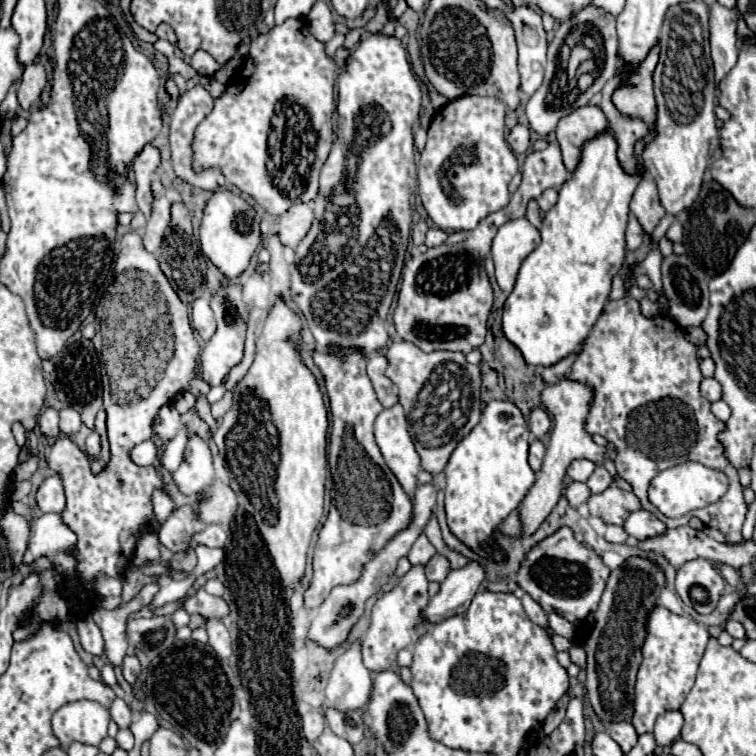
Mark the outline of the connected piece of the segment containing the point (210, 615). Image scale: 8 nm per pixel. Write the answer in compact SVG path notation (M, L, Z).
M200 589L194 597L186 599L184 609L190 615L194 615L194 613L202 615L204 621L208 621L208 619L224 619L230 613L230 607L222 597L208 595L204 589Z

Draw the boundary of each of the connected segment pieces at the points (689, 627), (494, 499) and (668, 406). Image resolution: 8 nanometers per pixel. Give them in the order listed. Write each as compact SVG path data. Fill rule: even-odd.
M654 605L646 617L646 639L642 645L642 665L636 675L634 687L634 715L632 725L638 735L650 733L660 713L678 711L686 693L694 685L698 663L708 645L710 633L704 625L696 623L686 615L676 615L662 605Z
M490 401L480 423L458 443L444 469L446 517L452 533L472 551L500 559L498 549L488 543L498 523L508 517L534 483L528 465L530 433L522 411L512 401Z
M626 295L618 301L608 301L602 315L596 321L596 325L592 327L590 335L584 339L584 343L576 355L576 361L572 365L570 377L574 377L576 381L586 381L586 385L594 387L594 403L592 403L592 409L586 419L586 431L606 437L608 443L612 443L616 447L616 459L614 459L616 471L624 481L628 481L632 485L632 491L640 499L642 509L656 515L668 529L686 525L690 517L698 517L704 525L718 529L726 537L728 543L742 541L740 531L742 531L742 523L746 519L748 505L742 495L742 485L738 481L736 467L726 459L724 445L718 439L718 435L726 429L726 423L714 417L714 413L710 411L710 401L706 401L700 395L700 383L704 377L700 373L696 345L686 339L684 329L676 321L672 321L666 315L644 317L640 313L638 301L630 295ZM684 461L698 461L706 467L722 469L730 477L730 489L728 489L728 495L724 495L714 505L690 511L678 519L668 519L668 517L662 517L662 513L658 513L658 509L654 509L654 505L650 505L648 495L646 495L648 483L662 469L674 467Z

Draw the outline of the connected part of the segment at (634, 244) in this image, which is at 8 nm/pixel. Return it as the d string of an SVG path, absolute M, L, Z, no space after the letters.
M630 213L630 217L628 217L628 229L626 229L626 247L630 251L634 251L634 249L638 249L642 245L642 241L644 241L644 229L638 223L638 219L634 217L634 213Z

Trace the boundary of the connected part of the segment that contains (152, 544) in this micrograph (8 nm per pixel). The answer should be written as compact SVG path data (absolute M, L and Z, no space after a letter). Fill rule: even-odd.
M148 533L148 535L144 535L144 537L138 541L132 563L134 563L134 565L156 563L158 559L160 559L160 553L158 553L158 537L152 535L152 533Z

